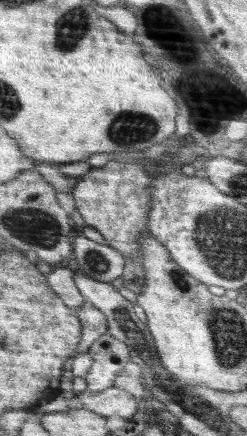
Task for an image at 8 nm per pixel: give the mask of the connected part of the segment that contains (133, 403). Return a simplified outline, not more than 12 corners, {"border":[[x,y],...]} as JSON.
{"border":[[117,385],[101,392],[87,388],[78,396],[85,408],[127,420],[141,400]]}

